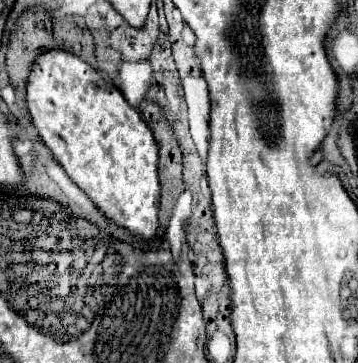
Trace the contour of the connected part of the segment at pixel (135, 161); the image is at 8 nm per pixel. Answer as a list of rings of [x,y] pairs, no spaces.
[[[55,49],[55,51],[47,51],[43,53],[41,57],[37,57],[37,61],[33,63],[33,69],[31,69],[31,75],[29,75],[29,81],[27,81],[27,105],[29,105],[29,113],[31,113],[31,119],[33,119],[33,125],[37,127],[41,139],[45,141],[45,145],[51,149],[51,153],[55,155],[55,159],[61,163],[61,167],[65,169],[65,173],[69,175],[69,179],[81,189],[85,191],[91,201],[113,221],[117,223],[119,227],[131,231],[133,235],[139,235],[147,241],[155,241],[157,235],[159,235],[159,203],[161,203],[161,185],[159,185],[159,173],[157,173],[157,143],[153,141],[153,133],[149,133],[149,127],[145,125],[141,113],[137,109],[133,109],[123,93],[113,85],[113,83],[107,83],[99,77],[99,71],[93,69],[89,63],[85,63],[83,59],[79,59],[77,55],[71,55],[71,53],[65,53],[61,49]]]

